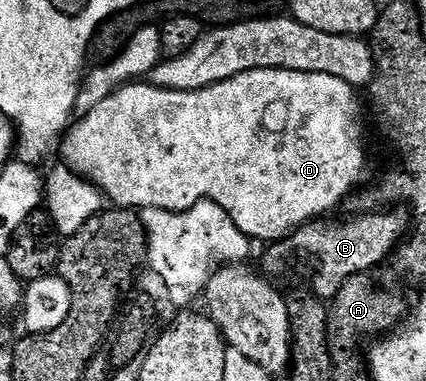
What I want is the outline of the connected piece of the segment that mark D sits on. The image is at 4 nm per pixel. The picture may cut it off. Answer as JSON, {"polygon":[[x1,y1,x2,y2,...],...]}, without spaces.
{"polygon":[[253,69,237,73,227,81,192,91,172,91,149,83,138,84,142,83,123,84,102,102,96,103,96,107,81,114,77,118,79,121,73,122,74,130,66,137,66,157,74,164,73,172,85,178,97,192,99,189,108,200,115,201,126,209,166,209,170,213,181,214,183,211,193,210,190,208,197,201,211,201,222,208,219,210,230,218,230,222,244,236,255,242,273,243,290,236,301,225,333,214,330,212,361,183,362,176,366,173,366,149,362,146,362,129,358,126,358,105,350,94,353,93,352,86,342,77,291,69]]}

